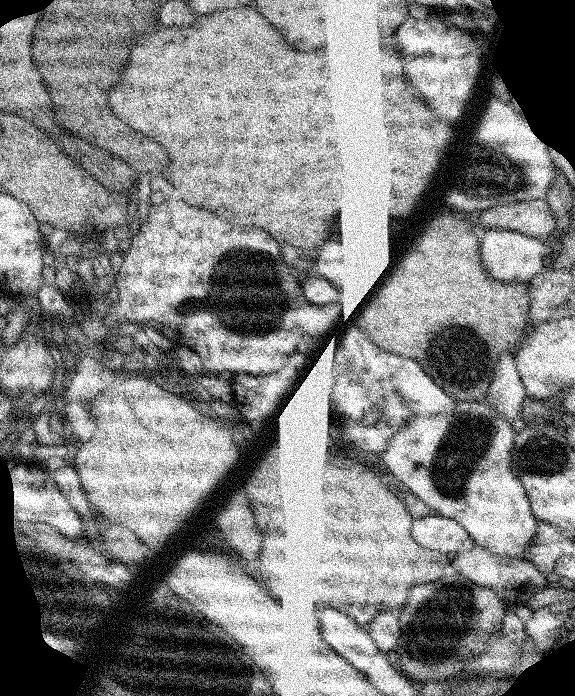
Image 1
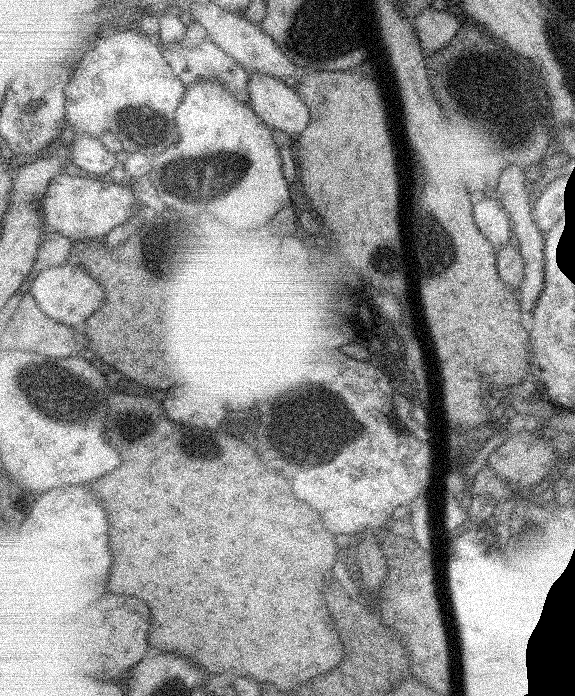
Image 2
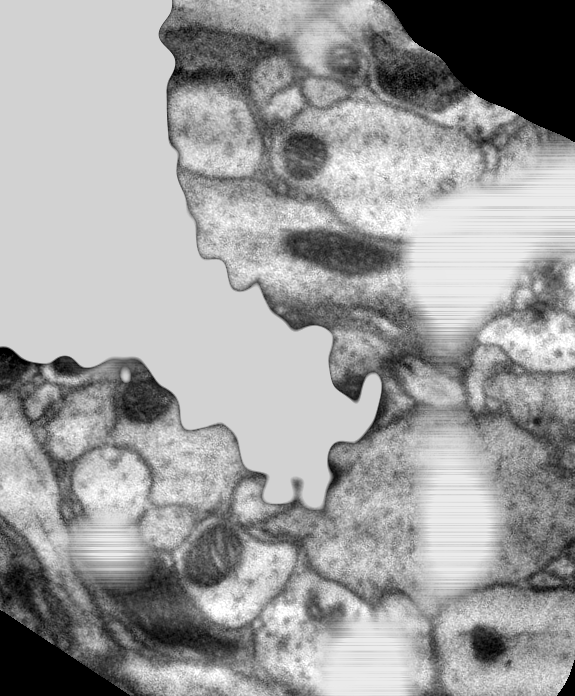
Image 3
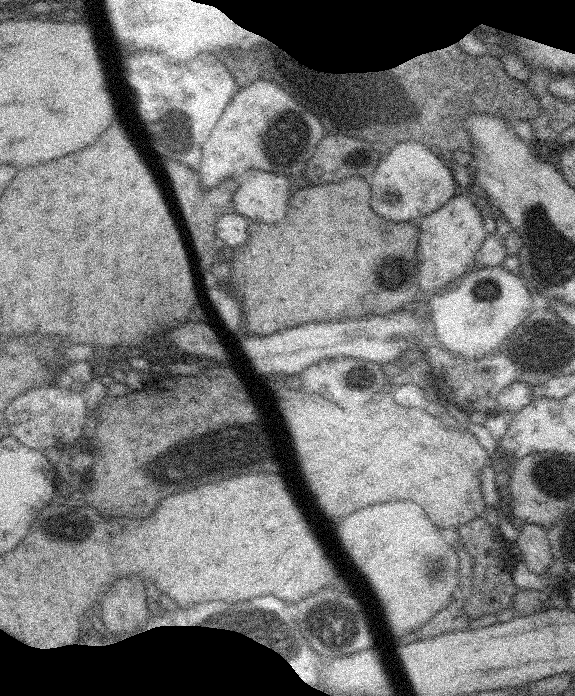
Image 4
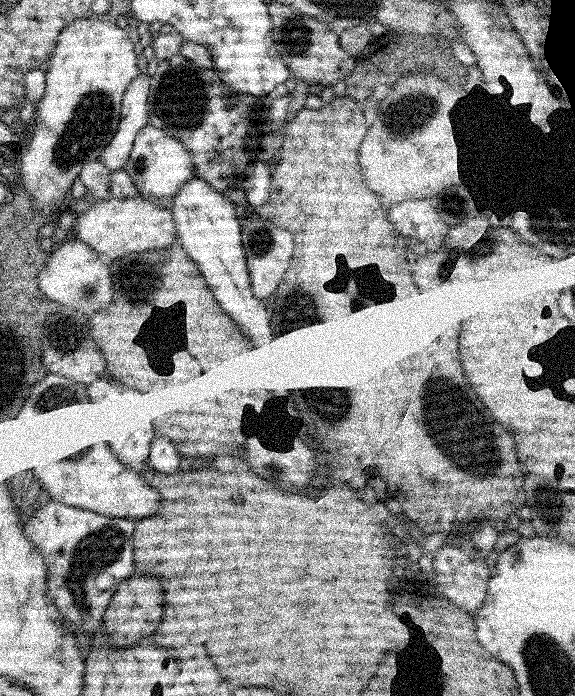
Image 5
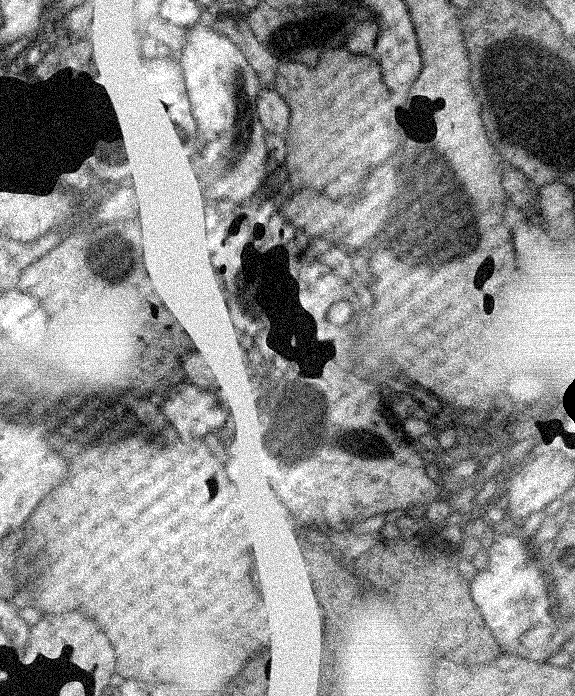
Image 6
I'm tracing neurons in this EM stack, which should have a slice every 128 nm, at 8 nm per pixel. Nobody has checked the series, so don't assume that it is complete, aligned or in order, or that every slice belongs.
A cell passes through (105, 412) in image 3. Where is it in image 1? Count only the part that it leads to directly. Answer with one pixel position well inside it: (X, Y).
(559, 354)

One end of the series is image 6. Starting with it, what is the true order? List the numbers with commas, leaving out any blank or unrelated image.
6, 1, 2, 3, 4, 5

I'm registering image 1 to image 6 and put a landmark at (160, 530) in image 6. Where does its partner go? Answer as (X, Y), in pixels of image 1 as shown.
(293, 149)

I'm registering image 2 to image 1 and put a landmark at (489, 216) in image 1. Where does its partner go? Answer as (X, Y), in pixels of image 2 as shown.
(56, 345)

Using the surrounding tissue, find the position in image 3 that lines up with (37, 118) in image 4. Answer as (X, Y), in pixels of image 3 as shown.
(496, 629)

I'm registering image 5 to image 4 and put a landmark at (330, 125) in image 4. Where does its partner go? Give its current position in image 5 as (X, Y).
(34, 367)

